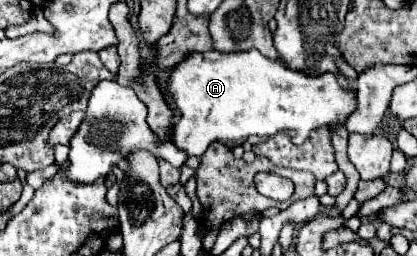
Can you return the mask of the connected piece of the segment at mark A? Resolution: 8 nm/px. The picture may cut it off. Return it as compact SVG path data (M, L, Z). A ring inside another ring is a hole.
M256 49L244 53L206 51L186 55L186 59L172 69L166 91L182 115L174 127L172 143L188 157L202 157L214 141L238 143L250 135L272 137L281 131L296 131L294 141L302 145L312 129L322 125L334 127L338 121L344 123L356 109L354 91L338 87L332 73L308 77L288 69L280 59L266 59ZM196 119L206 119L208 123Z

